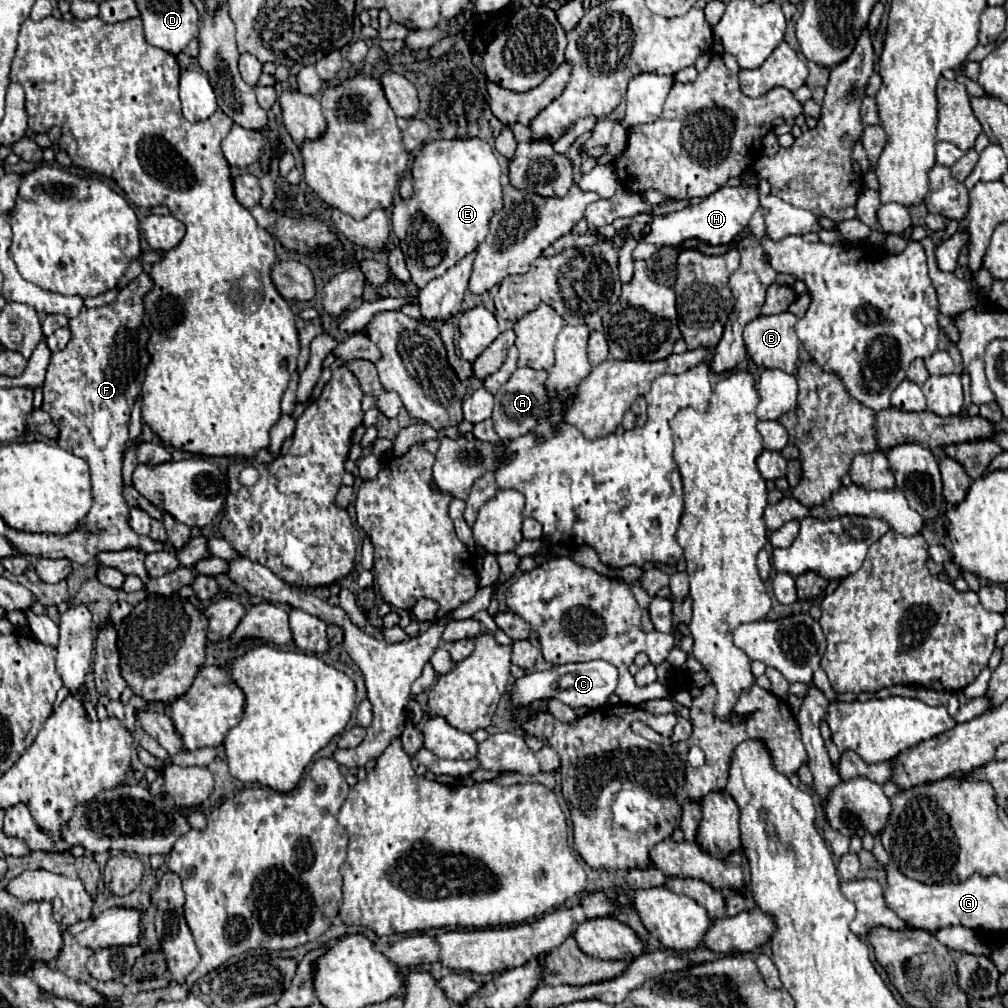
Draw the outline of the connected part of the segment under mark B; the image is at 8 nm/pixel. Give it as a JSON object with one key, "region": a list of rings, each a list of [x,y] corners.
{"region":[[[778,313],[778,315],[760,315],[754,321],[750,321],[744,329],[744,343],[748,349],[748,355],[754,359],[756,365],[762,365],[766,369],[782,369],[784,373],[796,373],[798,367],[798,337],[794,333],[796,317],[792,313]]]}

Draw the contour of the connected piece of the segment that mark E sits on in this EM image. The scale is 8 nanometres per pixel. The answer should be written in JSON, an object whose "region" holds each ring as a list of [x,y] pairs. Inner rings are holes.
{"region":[[[442,139],[432,141],[420,149],[412,165],[414,195],[406,201],[400,201],[392,211],[392,227],[400,239],[400,247],[406,257],[412,283],[424,287],[428,281],[444,275],[454,267],[466,253],[474,251],[488,235],[488,223],[496,211],[502,209],[502,185],[500,185],[500,165],[482,139]]]}

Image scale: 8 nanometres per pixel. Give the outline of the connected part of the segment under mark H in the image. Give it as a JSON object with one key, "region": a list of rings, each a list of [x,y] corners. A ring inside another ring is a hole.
{"region":[[[724,187],[722,191],[712,193],[708,199],[704,199],[700,205],[694,207],[686,207],[680,211],[672,211],[666,215],[654,215],[654,213],[640,213],[634,217],[626,217],[626,219],[616,219],[612,225],[608,227],[600,227],[600,229],[588,229],[586,219],[580,219],[574,227],[572,233],[574,235],[598,235],[602,239],[612,239],[616,235],[620,235],[624,241],[628,239],[644,239],[646,243],[652,243],[656,247],[678,247],[682,241],[686,239],[700,239],[706,241],[710,245],[726,245],[730,241],[734,241],[734,237],[738,237],[746,227],[750,217],[754,215],[754,211],[758,209],[758,191],[756,189],[746,189],[746,187]]]}

